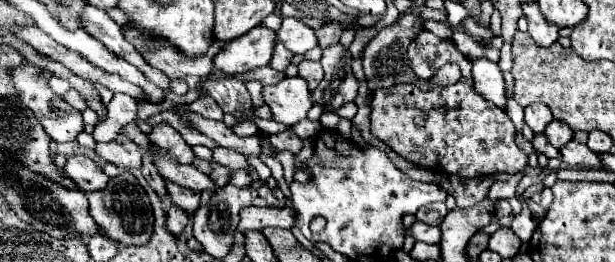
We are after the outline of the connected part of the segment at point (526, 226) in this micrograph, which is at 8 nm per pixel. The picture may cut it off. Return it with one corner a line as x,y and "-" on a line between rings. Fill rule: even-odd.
523,205
520,214
511,219
510,227
516,235
518,235
521,241
528,242
537,227
532,216
533,215
529,207
527,205

